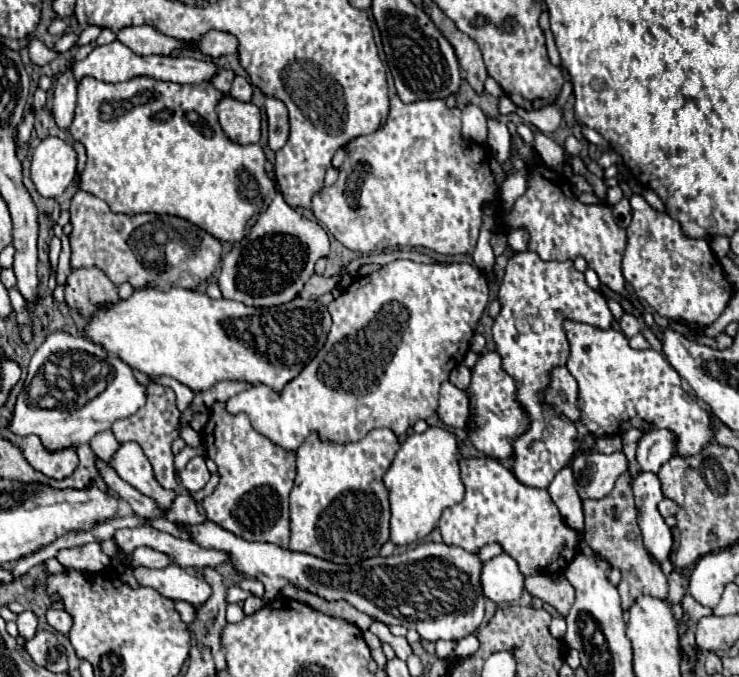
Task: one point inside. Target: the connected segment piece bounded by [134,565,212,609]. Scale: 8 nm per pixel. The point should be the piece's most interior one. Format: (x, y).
(176, 583)

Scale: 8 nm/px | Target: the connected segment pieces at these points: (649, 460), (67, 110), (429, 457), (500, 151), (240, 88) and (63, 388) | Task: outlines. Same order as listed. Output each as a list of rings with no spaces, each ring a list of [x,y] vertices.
[[[670,429],[648,431],[636,449],[636,461],[642,471],[658,473],[658,469],[676,455],[676,435]]]
[[[66,71],[56,81],[54,99],[52,99],[52,115],[60,129],[64,131],[70,129],[74,119],[74,109],[76,109],[76,81],[72,79],[72,73]]]
[[[428,427],[420,435],[412,433],[402,443],[384,475],[384,485],[390,489],[392,543],[408,545],[424,539],[438,525],[440,513],[464,497],[458,461],[460,455],[456,435],[446,427]]]
[[[488,119],[488,143],[494,151],[494,157],[498,163],[506,163],[510,157],[510,133],[504,123],[498,123],[496,119]]]
[[[234,77],[230,95],[232,95],[234,99],[240,99],[240,101],[250,101],[250,97],[252,97],[252,87],[250,87],[250,83],[248,83],[244,77]]]
[[[58,331],[48,335],[46,341],[32,355],[24,391],[18,395],[10,427],[16,435],[32,435],[32,433],[38,435],[48,449],[56,451],[68,445],[88,443],[96,433],[110,429],[114,421],[134,415],[140,407],[144,407],[144,403],[146,403],[146,385],[136,379],[130,365],[126,365],[118,357],[108,355],[102,347],[88,343],[88,339],[84,337],[72,337],[68,333]]]

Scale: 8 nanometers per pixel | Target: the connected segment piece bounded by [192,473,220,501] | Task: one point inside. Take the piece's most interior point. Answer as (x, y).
(211, 485)

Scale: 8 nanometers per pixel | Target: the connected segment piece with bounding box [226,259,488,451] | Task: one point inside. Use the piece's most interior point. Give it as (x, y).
(396, 335)

